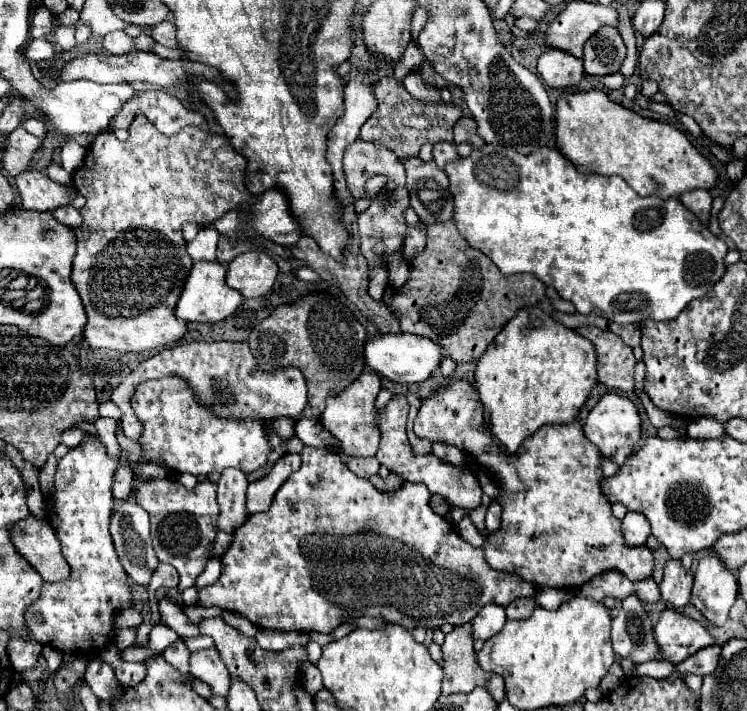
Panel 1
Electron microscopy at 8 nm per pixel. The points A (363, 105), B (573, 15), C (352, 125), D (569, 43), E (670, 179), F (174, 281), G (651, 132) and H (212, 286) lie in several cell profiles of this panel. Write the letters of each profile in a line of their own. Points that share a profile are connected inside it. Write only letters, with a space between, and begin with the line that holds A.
A C
B D
E G
F
H

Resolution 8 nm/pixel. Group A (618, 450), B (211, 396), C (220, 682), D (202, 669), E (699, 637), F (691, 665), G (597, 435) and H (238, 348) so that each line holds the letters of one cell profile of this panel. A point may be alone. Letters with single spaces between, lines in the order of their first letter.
A G
B H
C D
E
F

